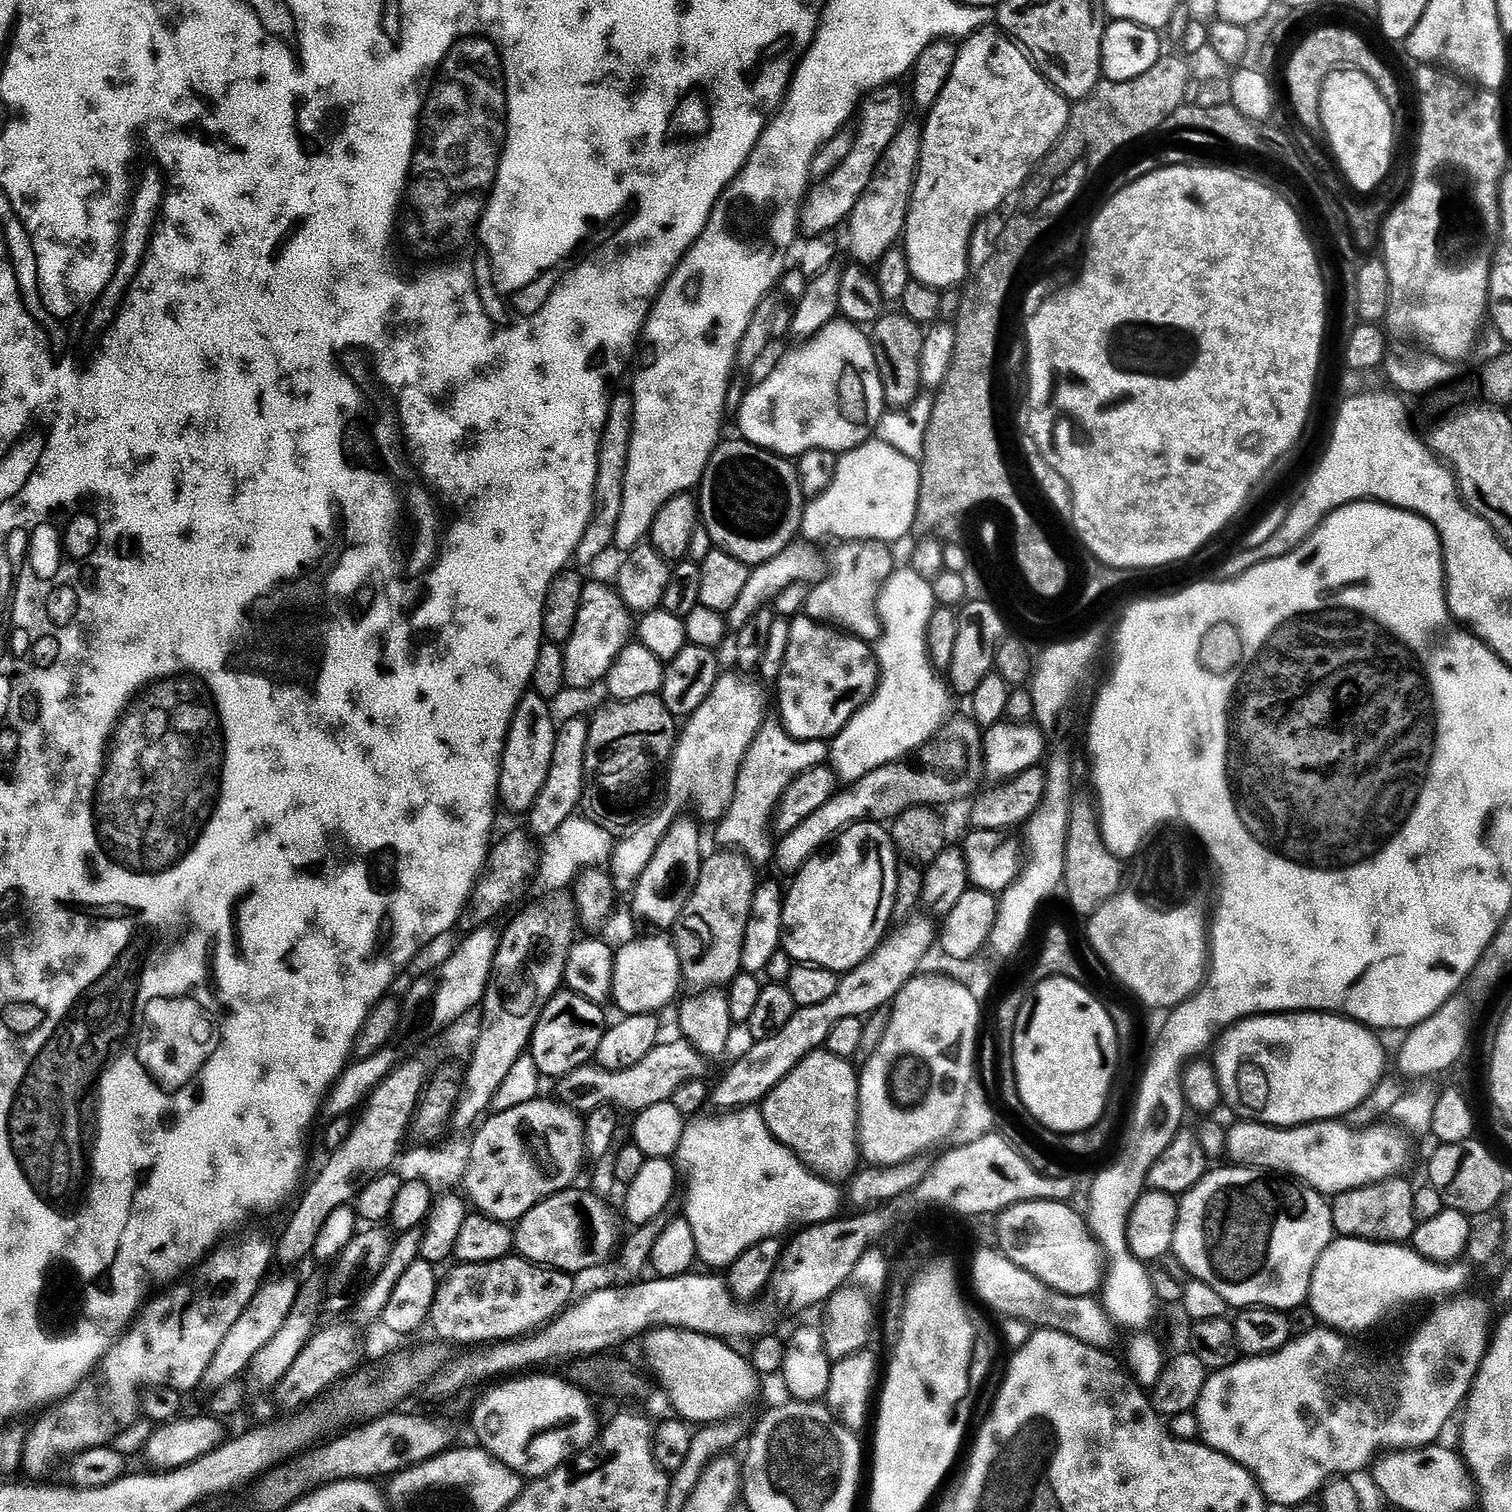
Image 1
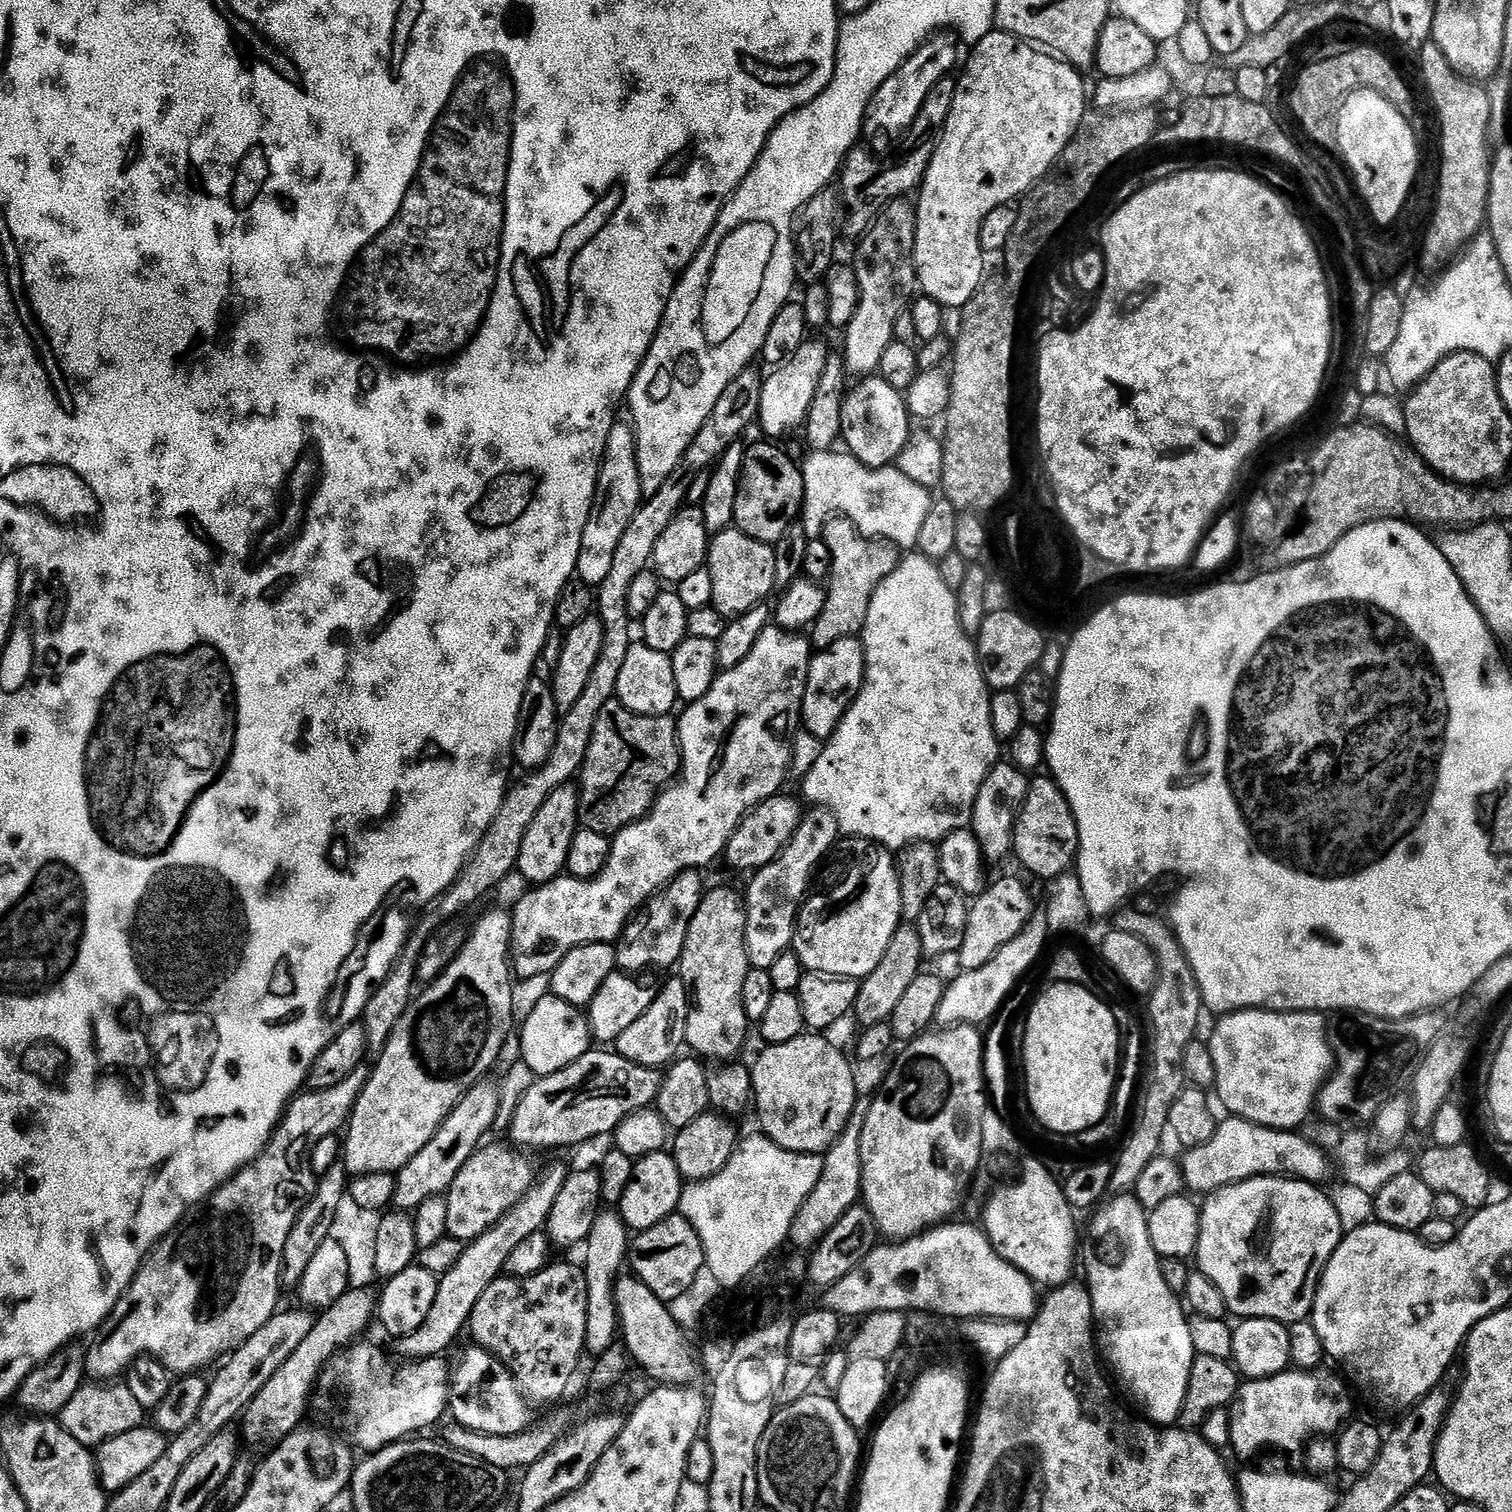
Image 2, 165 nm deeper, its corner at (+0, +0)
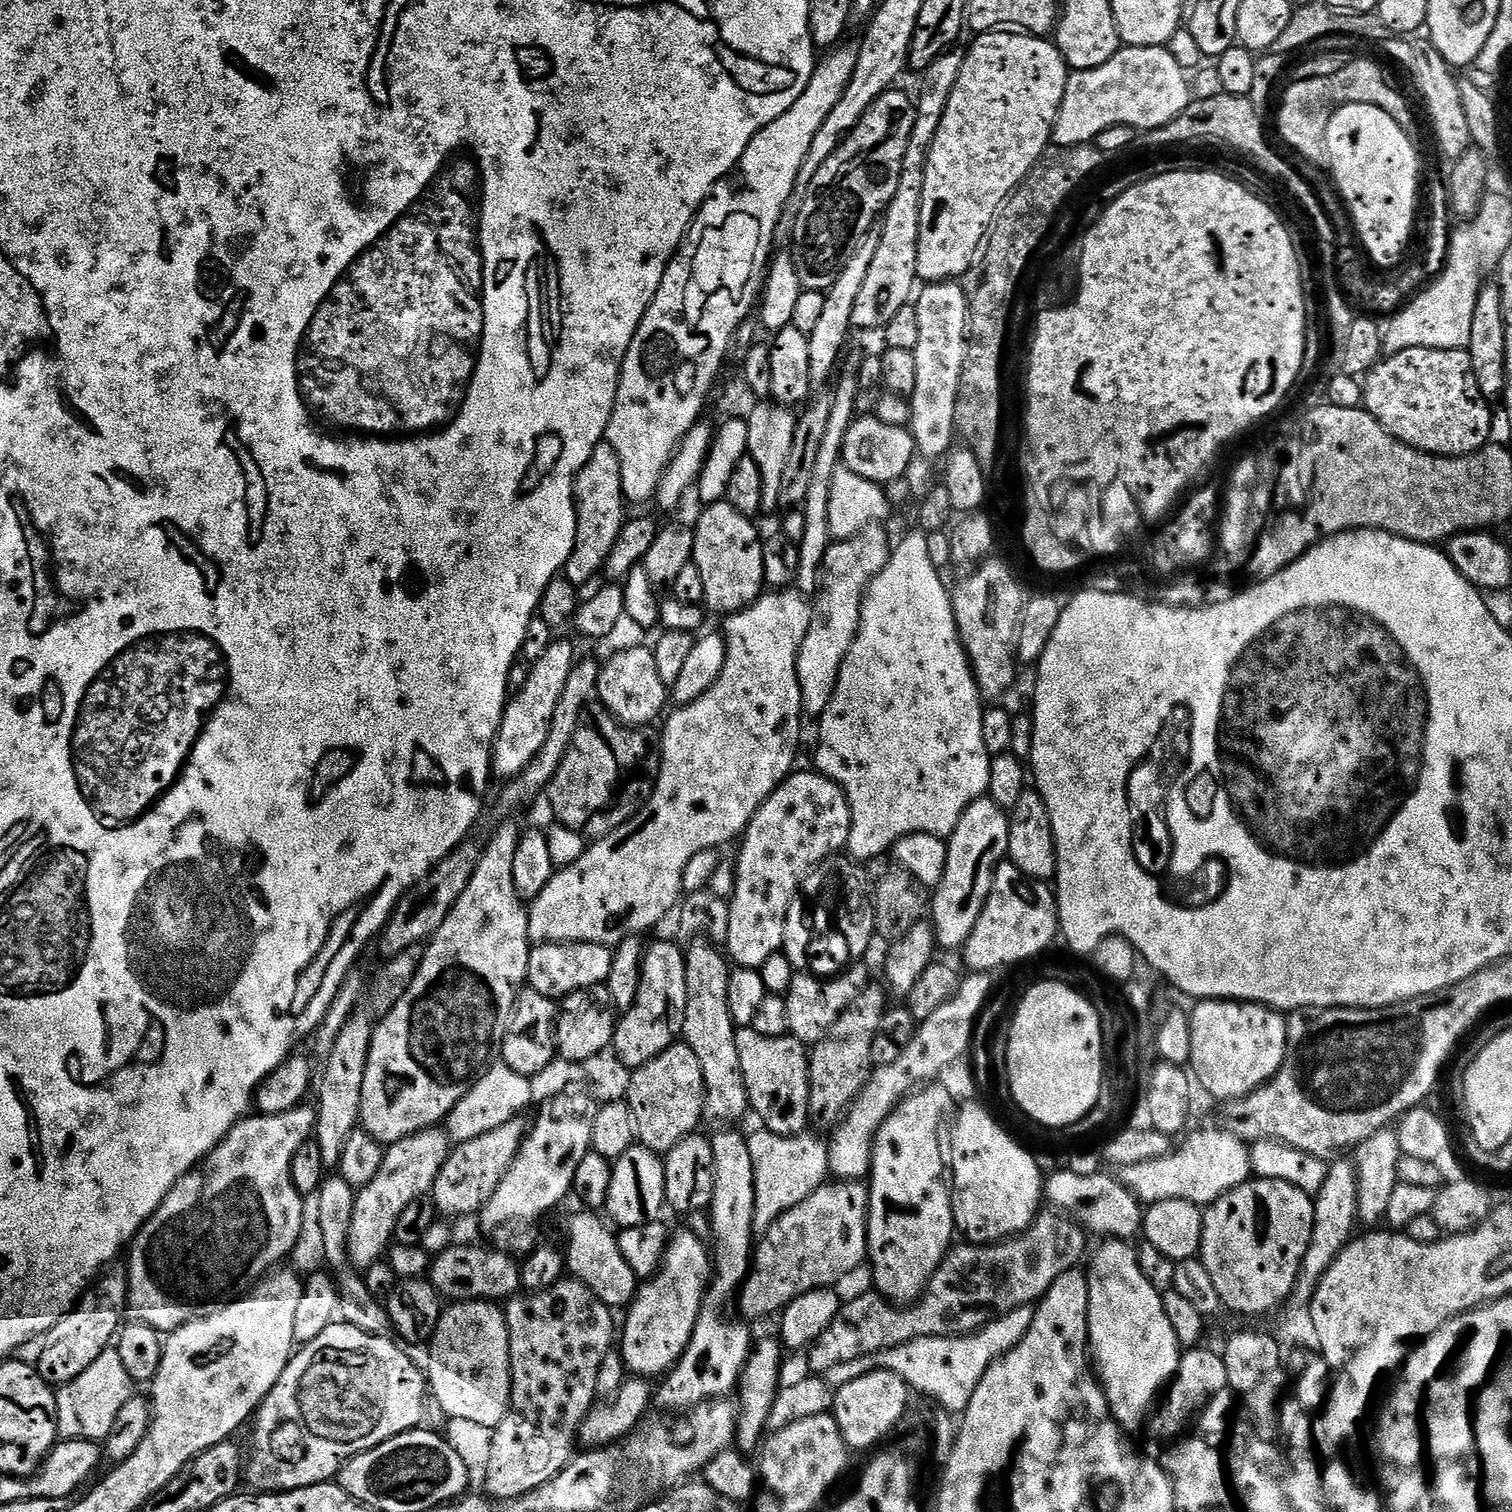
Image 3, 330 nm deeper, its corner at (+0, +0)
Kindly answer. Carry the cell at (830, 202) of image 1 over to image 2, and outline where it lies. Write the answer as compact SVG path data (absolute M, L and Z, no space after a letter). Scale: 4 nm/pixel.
M936 34L925 40L916 52L907 56L902 66L898 66L898 70L894 70L894 74L890 74L890 78L886 78L886 82L882 82L876 92L873 92L872 97L868 99L868 111L863 122L867 135L869 132L876 140L888 140L891 136L898 135L903 128L911 126L912 119L923 108L924 99L932 87L956 63L956 67L961 63L962 56L956 53L956 44L948 36L951 35Z

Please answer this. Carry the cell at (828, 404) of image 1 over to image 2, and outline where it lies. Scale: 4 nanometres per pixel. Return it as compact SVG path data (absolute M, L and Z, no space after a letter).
M864 378L845 395L841 402L841 428L843 447L855 460L871 468L887 468L895 461L910 439L910 415L901 389L890 386L879 378Z

